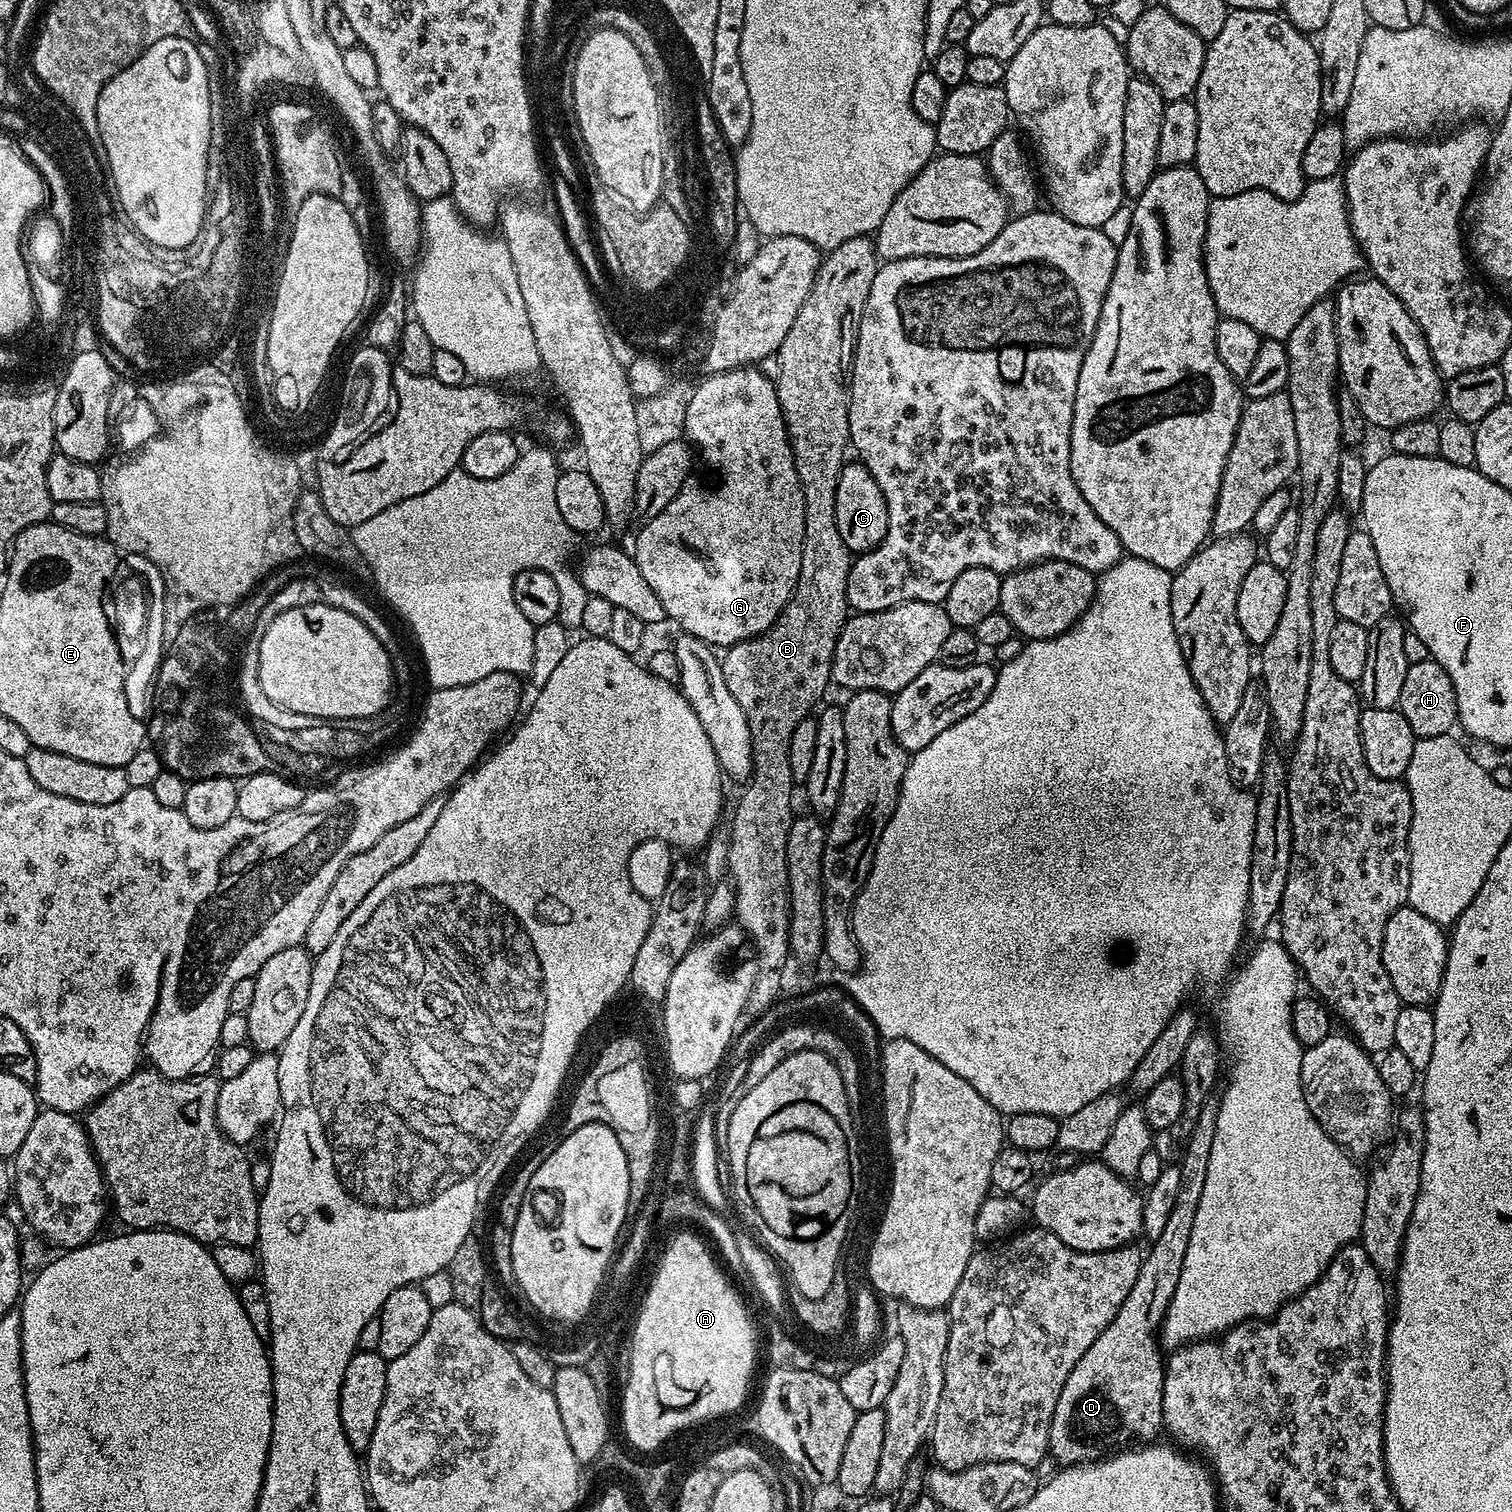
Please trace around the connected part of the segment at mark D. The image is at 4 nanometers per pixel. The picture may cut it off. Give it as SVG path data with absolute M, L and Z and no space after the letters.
M1205 1106L1183 1145L1184 1157L1178 1161L1178 1198L1174 1198L1174 1210L1170 1210L1162 1235L1151 1241L1149 1252L1143 1253L1138 1278L1134 1278L1134 1287L1130 1294L1126 1294L1126 1302L1122 1302L1118 1314L1114 1314L1114 1322L1110 1322L1094 1346L1082 1354L1078 1366L1074 1366L1070 1378L1066 1378L1066 1386L1062 1386L1048 1439L1051 1459L1056 1459L1060 1466L1093 1463L1109 1451L1107 1448L1111 1444L1128 1446L1135 1436L1140 1439L1137 1441L1144 1442L1164 1428L1166 1360L1163 1355L1160 1357L1161 1345L1152 1335L1155 1332L1157 1335L1163 1325L1174 1290L1178 1290L1178 1278L1186 1258L1186 1242L1190 1240L1198 1198L1202 1198L1206 1166L1210 1166L1210 1146L1215 1137L1216 1109Z

